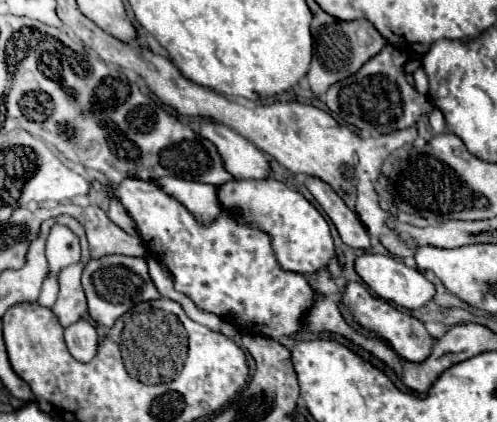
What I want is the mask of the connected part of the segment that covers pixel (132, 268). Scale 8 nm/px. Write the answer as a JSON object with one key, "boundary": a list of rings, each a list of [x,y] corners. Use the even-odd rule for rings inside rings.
{"boundary":[[[113,254],[113,256],[103,256],[99,260],[89,260],[89,264],[83,270],[81,282],[83,282],[87,302],[89,302],[91,320],[107,328],[111,328],[115,320],[123,316],[135,304],[161,298],[147,274],[147,262],[143,258],[129,258],[129,256]]]}

